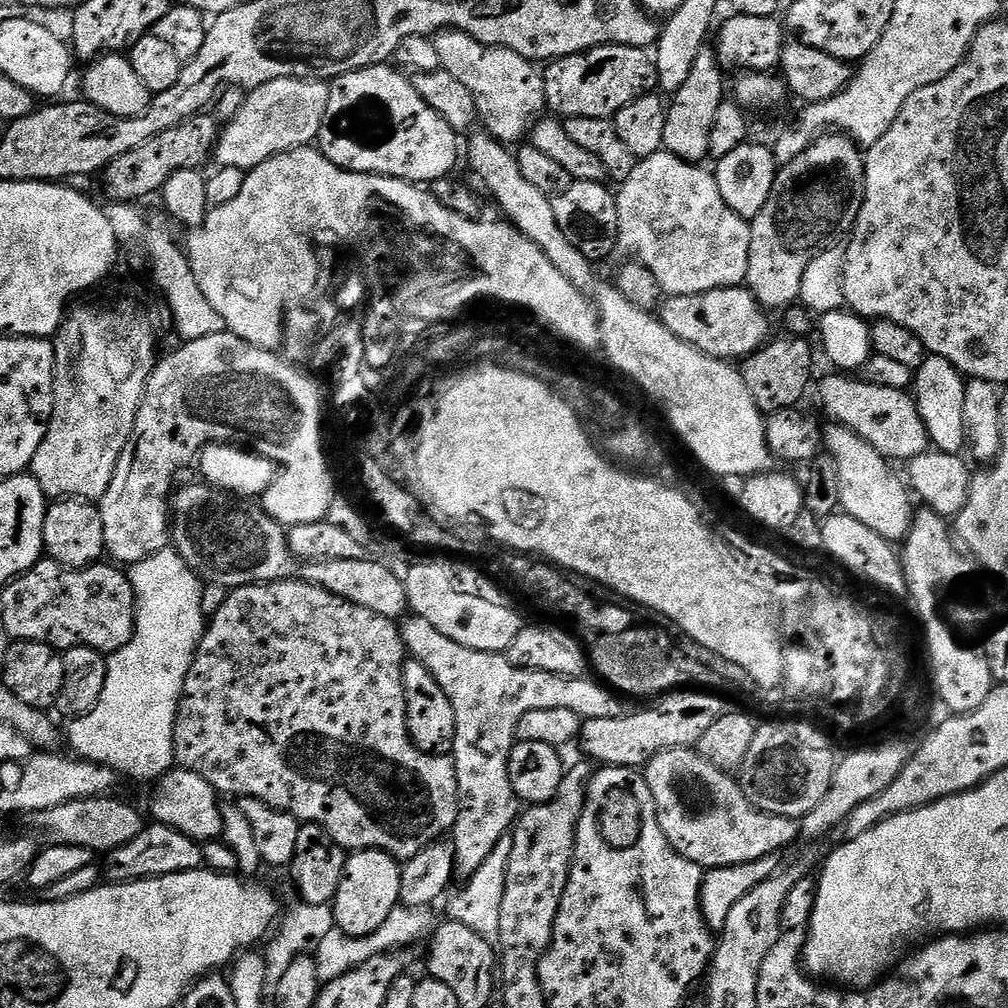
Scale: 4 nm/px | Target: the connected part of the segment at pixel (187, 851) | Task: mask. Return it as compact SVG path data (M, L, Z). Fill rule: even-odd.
M152 822L140 831L138 838L107 853L106 860L107 879L117 884L128 884L131 880L148 880L151 876L197 871L204 863L204 849L186 833Z

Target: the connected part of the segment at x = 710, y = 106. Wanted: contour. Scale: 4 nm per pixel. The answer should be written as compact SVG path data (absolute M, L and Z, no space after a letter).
M706 46L694 58L694 67L690 69L690 78L671 97L667 105L666 131L663 132L663 151L674 154L691 164L700 164L709 159L710 130L714 130L714 113L726 99L724 93L725 69L721 68L716 58L716 49Z

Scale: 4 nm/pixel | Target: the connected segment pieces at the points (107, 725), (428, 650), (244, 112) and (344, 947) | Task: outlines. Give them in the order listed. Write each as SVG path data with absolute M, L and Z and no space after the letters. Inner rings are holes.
M175 550L159 552L131 565L127 577L136 595L136 632L130 642L126 642L126 646L107 657L106 686L102 690L102 698L98 698L98 706L94 706L94 710L67 721L66 744L68 740L69 746L73 748L71 751L79 759L104 764L121 777L156 782L176 764L176 711L180 709L180 695L192 665L192 657L196 655L196 647L200 645L206 627L206 612L204 616L203 608L205 585Z
M409 615L399 630L407 655L422 662L434 674L438 686L446 690L450 706L454 706L456 729L450 755L456 763L460 809L450 843L454 850L455 875L465 882L481 869L498 842L511 833L521 811L521 801L514 794L514 786L510 786L508 763L512 748L518 742L516 731L522 714L530 714L530 710L574 710L585 721L618 718L625 715L626 708L595 679L515 668L510 666L507 655L458 646L446 634L438 634L421 616Z
M271 80L262 86L251 89L245 95L243 106L238 109L221 127L214 149L215 163L221 168L242 168L251 170L262 162L274 158L280 152L289 152L291 148L309 147L319 137L322 130L322 118L326 118L326 102L329 85L323 80Z
M397 906L374 934L352 936L345 934L340 929L333 929L330 934L326 934L325 938L322 938L315 950L317 976L322 982L333 980L352 969L356 969L372 957L387 955L391 951L404 950L407 949L406 946L410 946L420 939L422 939L421 941L427 939L436 924L435 918L433 919L430 913L431 911L425 908Z

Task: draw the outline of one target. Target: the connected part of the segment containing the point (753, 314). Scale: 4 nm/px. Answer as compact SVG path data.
M746 286L719 288L702 294L668 296L658 312L658 319L666 326L666 330L670 330L670 334L694 346L702 354L729 362L747 358L764 347L770 336L768 316L769 313Z

